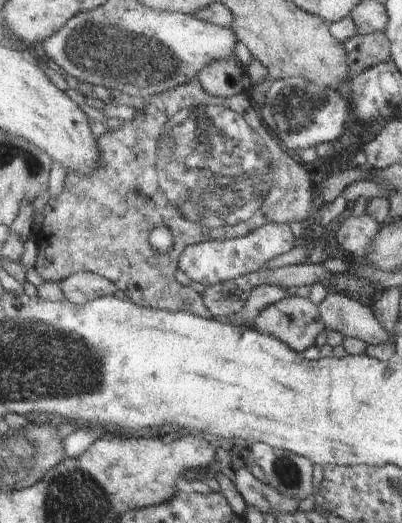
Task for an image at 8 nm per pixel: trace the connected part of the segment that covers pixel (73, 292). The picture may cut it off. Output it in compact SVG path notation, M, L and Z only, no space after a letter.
M76 272L66 280L60 282L67 299L75 304L88 304L90 300L102 298L102 296L114 296L118 292L118 286L94 272Z

